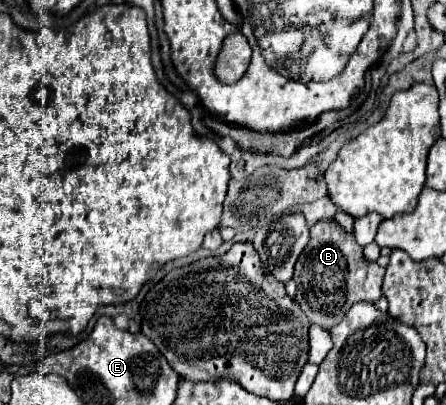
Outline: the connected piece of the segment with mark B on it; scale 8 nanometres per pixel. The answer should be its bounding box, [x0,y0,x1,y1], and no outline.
[295,220,383,330]

